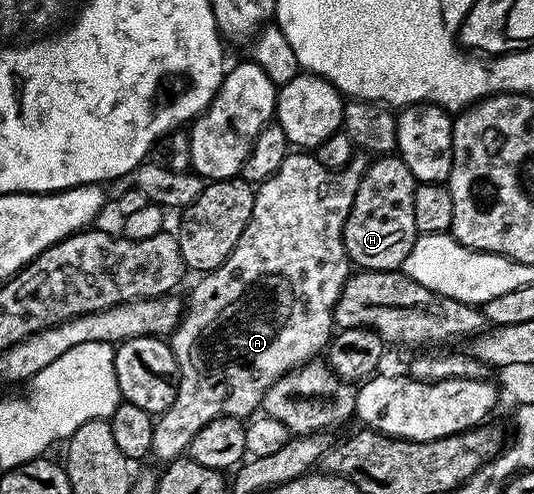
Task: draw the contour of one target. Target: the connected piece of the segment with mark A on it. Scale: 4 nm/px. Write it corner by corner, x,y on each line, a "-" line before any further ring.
304,150
293,151
278,166
276,173
270,178
266,178
256,188
254,198
254,210
250,214
250,222
246,230
242,230
242,238
238,238
238,246
226,258
222,266
218,266
212,272
205,272
199,277
200,280
192,288
188,300
186,296
186,307
180,317
180,325
170,337
172,353
180,367
180,385
176,388
176,400
166,409
163,414
157,415
154,420
154,442
152,443
151,455
157,456
161,462
169,462
183,457
191,445
191,440
207,423
219,416
232,416
237,418
248,418
261,407
264,395
269,386
276,380
280,380
291,372
293,368
299,368
301,364
311,361
313,358
325,351
328,341
334,335
334,313
336,303
342,294
344,284
350,275
350,261
348,251
344,245
344,227
346,218
350,214
350,206
354,206
354,194
358,194
358,186
362,182
364,172
370,163
369,157
364,154
357,154
352,157
345,168
327,168
318,162
315,155

